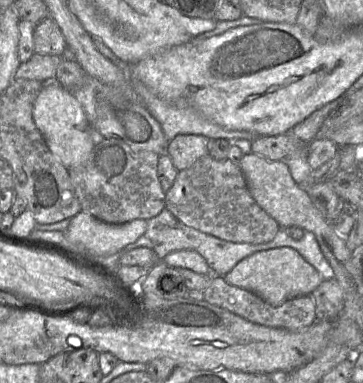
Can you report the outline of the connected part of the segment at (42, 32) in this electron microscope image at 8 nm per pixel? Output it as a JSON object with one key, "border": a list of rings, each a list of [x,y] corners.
{"border":[[[50,16],[40,21],[33,33],[34,51],[40,55],[67,55],[65,38],[54,19]]]}

